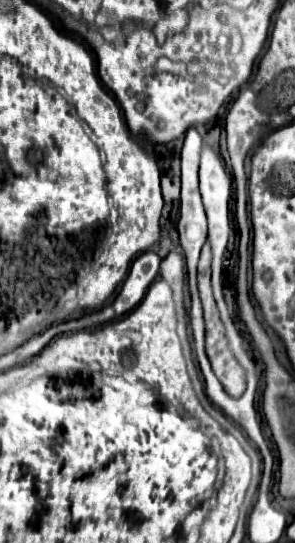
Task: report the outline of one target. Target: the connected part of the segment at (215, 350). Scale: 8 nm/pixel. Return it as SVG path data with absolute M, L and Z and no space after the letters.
M206 243L202 247L202 253L200 253L200 261L198 261L198 293L200 293L200 299L202 299L202 309L204 309L204 323L206 323L206 355L210 359L210 365L212 365L212 371L214 375L218 377L218 381L222 383L224 391L230 395L230 397L240 397L246 389L246 379L244 379L244 373L242 373L242 367L238 365L238 361L234 361L234 355L230 353L228 345L226 345L226 337L224 337L224 325L218 317L218 309L214 305L214 297L212 297L212 289L210 289L210 261L212 261L212 253L210 253L210 245Z

